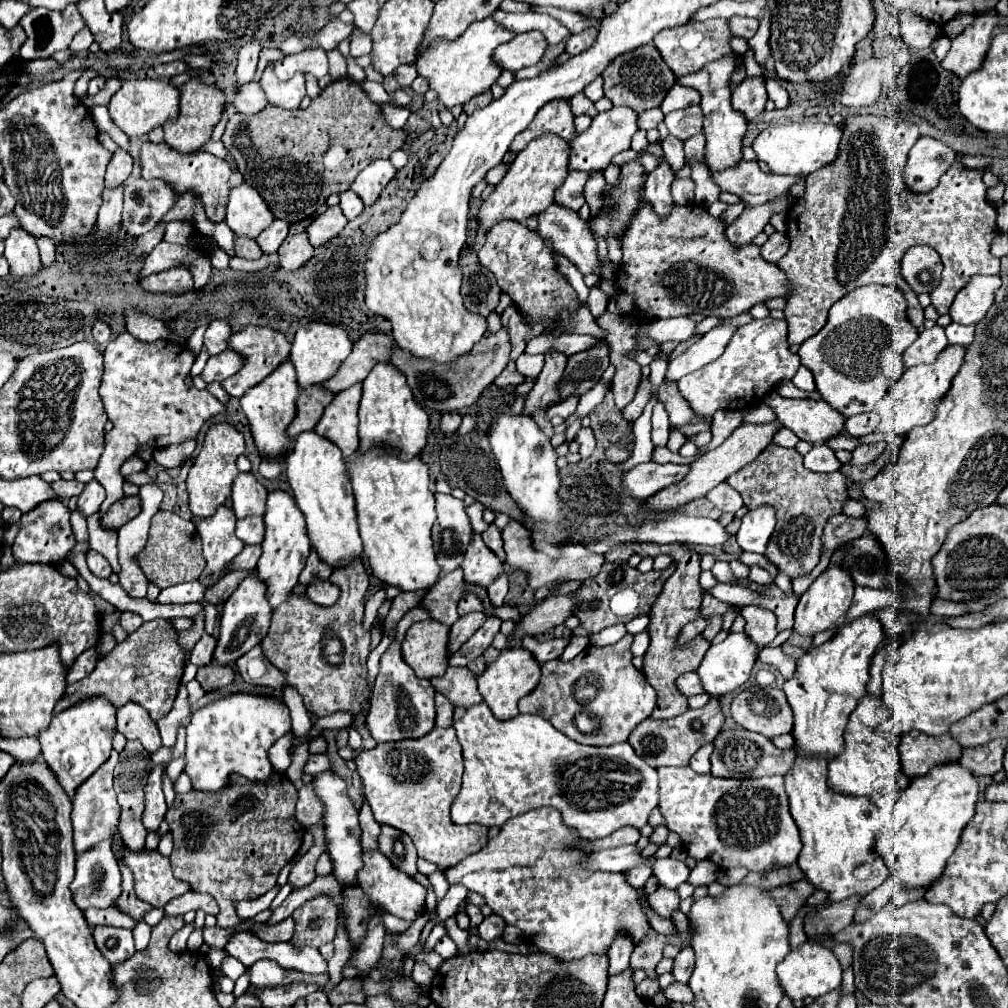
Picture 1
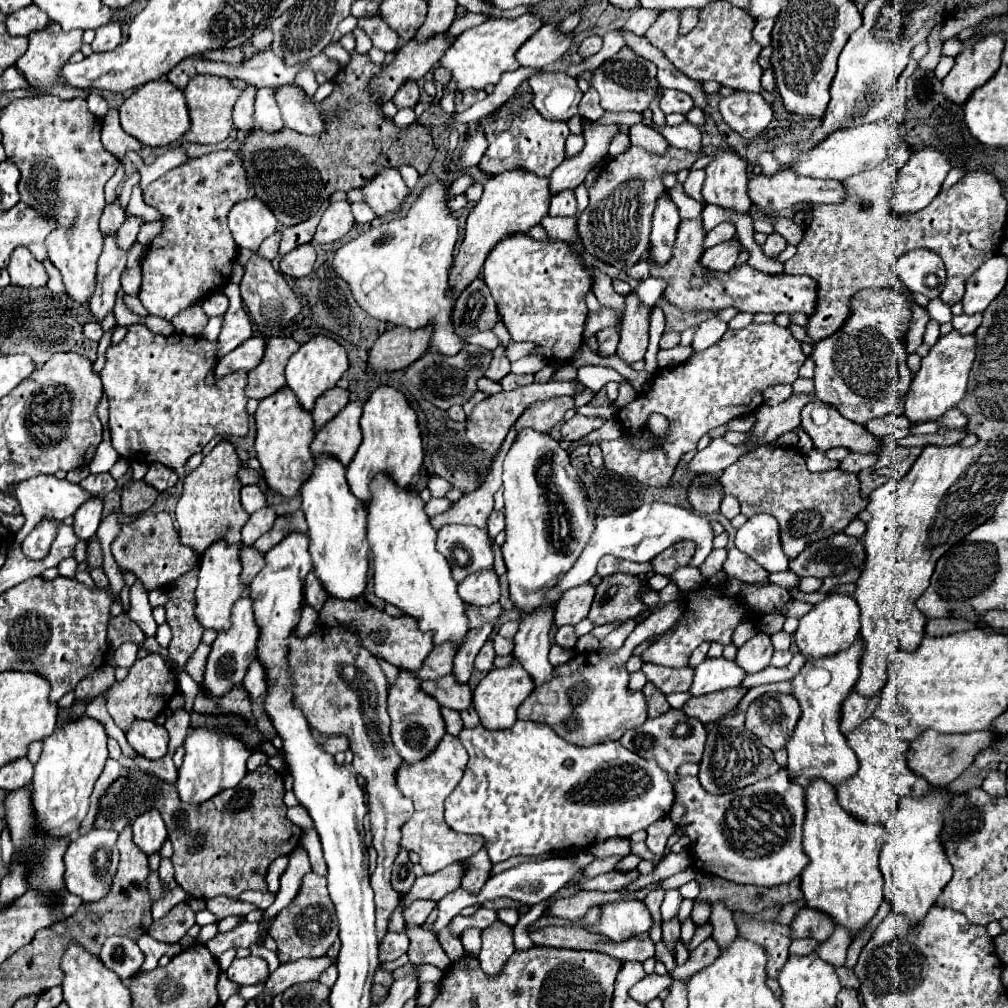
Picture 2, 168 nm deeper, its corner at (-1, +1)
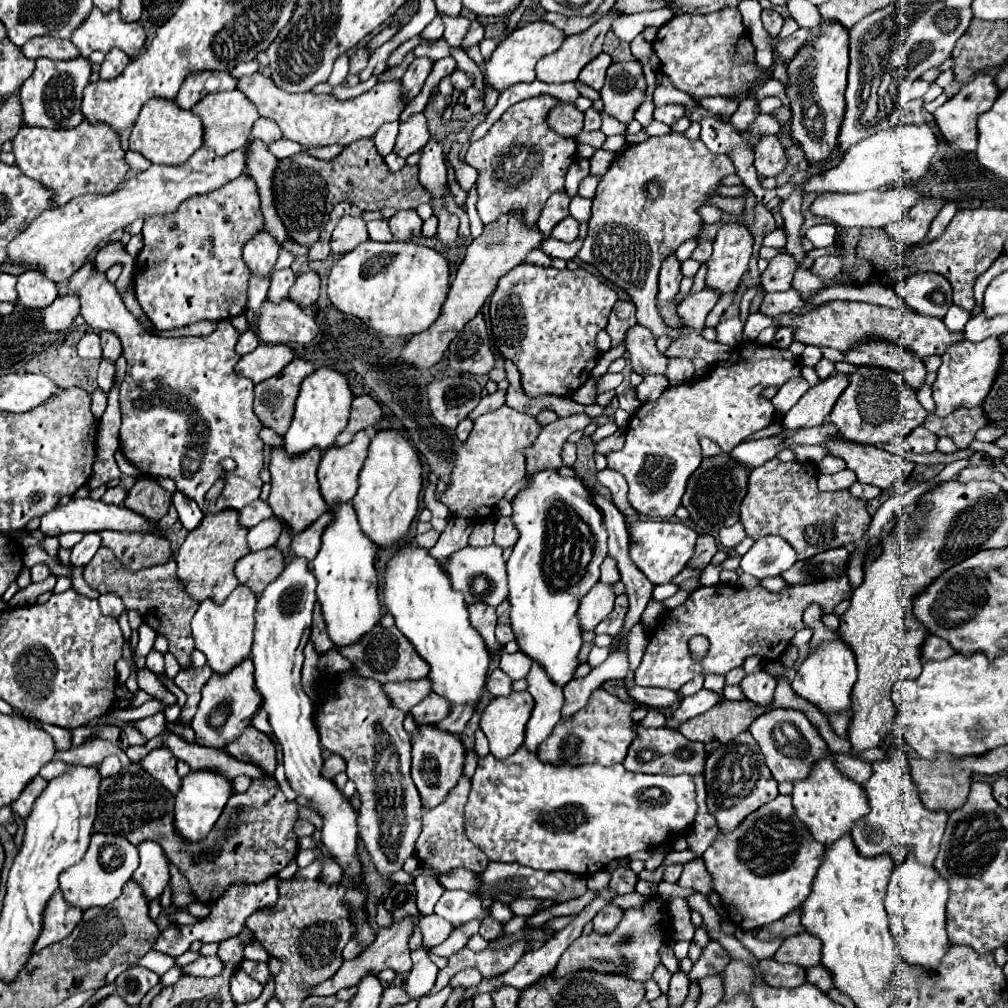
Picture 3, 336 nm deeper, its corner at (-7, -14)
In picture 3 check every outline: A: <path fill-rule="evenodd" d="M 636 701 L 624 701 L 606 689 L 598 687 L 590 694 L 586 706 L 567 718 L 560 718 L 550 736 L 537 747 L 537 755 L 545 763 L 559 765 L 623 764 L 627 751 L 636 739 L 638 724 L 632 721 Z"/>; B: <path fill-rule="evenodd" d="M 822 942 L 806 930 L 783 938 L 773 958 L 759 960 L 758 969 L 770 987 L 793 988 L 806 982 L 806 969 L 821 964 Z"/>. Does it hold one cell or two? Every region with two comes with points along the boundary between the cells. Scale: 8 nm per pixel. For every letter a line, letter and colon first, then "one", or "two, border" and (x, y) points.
A: one
B: two, border (773, 957), (778, 962), (794, 962), (805, 969)

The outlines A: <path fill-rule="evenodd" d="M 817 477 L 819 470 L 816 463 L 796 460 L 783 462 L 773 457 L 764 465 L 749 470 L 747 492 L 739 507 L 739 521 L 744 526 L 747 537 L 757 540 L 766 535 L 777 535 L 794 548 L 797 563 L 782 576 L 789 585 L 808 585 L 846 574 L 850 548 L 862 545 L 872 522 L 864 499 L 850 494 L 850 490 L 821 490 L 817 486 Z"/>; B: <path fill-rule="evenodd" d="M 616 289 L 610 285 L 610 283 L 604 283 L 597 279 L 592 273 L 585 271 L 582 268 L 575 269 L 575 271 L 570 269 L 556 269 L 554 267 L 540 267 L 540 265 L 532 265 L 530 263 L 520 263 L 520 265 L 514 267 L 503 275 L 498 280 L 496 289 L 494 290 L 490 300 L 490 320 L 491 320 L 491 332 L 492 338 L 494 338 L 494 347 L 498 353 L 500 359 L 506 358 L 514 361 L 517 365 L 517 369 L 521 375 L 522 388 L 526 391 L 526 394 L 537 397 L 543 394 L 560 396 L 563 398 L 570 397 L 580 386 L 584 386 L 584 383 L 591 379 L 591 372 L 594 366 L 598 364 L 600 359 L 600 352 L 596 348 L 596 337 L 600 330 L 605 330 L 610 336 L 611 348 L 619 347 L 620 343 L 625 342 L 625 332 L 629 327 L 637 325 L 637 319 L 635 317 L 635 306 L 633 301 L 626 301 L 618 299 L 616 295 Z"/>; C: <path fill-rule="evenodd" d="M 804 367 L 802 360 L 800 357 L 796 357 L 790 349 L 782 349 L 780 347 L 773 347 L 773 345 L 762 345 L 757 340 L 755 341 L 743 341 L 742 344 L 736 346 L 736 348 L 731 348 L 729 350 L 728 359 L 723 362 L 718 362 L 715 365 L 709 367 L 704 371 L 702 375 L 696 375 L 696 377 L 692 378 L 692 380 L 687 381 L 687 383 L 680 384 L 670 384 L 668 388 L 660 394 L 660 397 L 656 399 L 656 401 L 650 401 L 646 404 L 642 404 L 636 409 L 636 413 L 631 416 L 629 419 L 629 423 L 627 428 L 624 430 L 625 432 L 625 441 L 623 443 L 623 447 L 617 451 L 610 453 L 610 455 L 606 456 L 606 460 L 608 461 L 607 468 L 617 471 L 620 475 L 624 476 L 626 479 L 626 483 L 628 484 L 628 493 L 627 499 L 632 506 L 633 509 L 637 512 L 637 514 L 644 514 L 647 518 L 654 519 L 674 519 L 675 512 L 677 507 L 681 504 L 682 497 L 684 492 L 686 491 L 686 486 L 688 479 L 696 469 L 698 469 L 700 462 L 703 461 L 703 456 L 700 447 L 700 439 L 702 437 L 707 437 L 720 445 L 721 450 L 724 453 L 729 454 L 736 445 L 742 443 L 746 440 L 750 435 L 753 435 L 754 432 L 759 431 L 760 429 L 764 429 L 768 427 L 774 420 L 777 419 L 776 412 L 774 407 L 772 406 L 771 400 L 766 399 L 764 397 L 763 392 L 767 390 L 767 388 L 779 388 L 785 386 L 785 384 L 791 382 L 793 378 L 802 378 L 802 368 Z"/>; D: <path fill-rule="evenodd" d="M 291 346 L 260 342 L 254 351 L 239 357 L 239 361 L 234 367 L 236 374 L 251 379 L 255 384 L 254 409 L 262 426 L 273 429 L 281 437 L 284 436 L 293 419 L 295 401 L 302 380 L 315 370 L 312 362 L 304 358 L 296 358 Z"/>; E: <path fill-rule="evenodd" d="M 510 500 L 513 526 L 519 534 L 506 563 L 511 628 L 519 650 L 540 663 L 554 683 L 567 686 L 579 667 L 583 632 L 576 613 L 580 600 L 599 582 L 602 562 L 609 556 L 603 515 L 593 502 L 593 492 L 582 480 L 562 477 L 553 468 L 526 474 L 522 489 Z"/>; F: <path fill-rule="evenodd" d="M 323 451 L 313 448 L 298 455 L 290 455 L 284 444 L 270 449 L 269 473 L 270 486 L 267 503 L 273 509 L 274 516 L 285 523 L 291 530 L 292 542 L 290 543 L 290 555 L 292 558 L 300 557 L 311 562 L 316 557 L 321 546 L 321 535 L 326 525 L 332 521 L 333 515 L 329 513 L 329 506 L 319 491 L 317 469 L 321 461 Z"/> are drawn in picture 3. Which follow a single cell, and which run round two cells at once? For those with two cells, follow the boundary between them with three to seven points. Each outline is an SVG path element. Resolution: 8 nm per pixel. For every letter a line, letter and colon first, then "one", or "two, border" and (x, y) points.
A: two, border (849, 548), (842, 545), (823, 550), (809, 558), (797, 560)
B: two, border (618, 299), (611, 307), (605, 329)
C: one
D: two, border (295, 358), (288, 362), (274, 376), (270, 376), (255, 384)
E: one
F: two, border (328, 512), (320, 514), (310, 524), (293, 534)

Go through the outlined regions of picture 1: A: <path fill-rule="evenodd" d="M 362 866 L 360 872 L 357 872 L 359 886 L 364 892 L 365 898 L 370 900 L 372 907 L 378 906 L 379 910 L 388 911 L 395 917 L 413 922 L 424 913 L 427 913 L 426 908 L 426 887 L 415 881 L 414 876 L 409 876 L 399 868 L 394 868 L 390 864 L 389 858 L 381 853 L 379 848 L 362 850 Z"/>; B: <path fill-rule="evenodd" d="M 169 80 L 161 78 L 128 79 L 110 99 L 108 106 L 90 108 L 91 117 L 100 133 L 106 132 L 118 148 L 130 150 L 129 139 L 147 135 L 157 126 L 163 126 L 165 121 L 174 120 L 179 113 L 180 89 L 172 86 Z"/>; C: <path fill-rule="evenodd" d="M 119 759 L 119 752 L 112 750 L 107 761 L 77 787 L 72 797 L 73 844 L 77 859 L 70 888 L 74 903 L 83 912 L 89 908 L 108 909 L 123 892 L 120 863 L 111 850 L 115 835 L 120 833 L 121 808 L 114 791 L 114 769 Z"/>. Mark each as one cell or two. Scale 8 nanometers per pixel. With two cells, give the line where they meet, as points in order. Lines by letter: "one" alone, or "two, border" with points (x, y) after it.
A: one
B: two, border (107, 106), (110, 118), (129, 138)
C: two, border (110, 844), (105, 839), (77, 856)

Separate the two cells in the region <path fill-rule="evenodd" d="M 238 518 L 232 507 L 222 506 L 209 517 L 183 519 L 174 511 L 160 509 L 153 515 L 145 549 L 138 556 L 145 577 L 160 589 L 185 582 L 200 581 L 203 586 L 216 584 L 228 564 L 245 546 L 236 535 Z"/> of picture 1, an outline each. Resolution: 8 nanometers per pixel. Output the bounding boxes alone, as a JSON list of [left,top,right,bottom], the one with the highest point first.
[[191,506,245,588],[138,511,206,589]]

